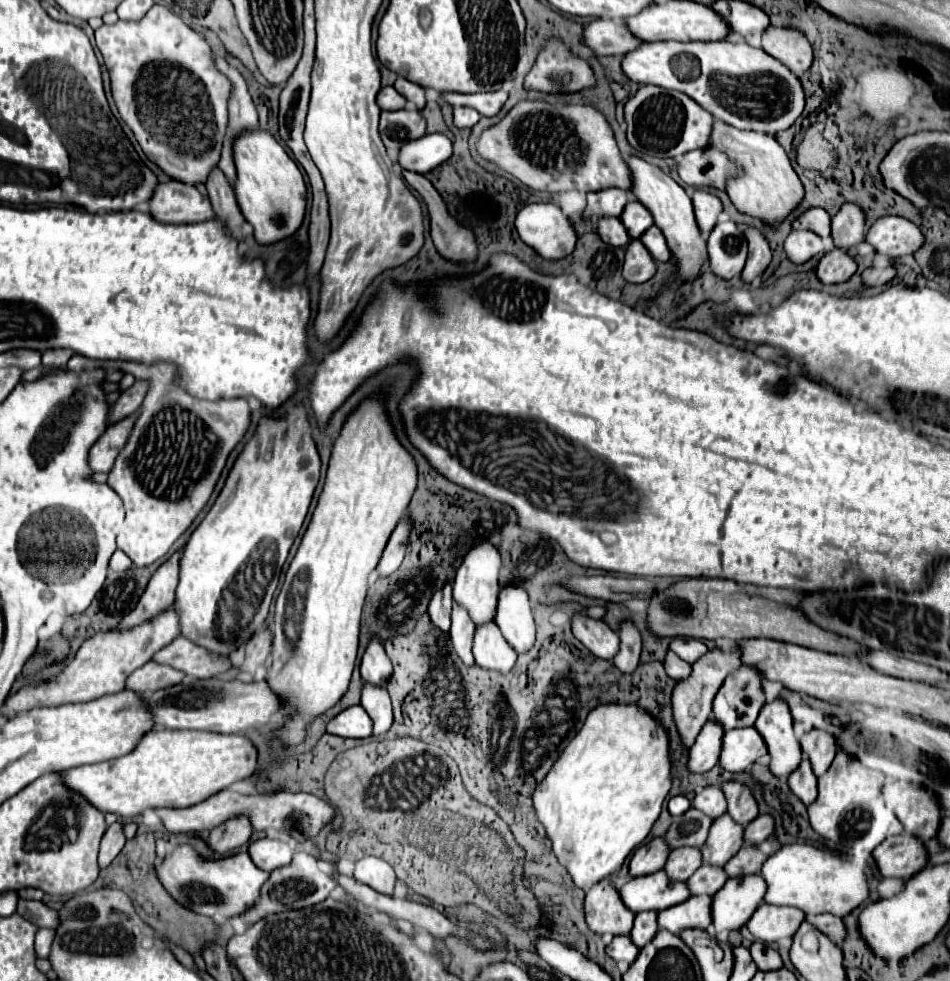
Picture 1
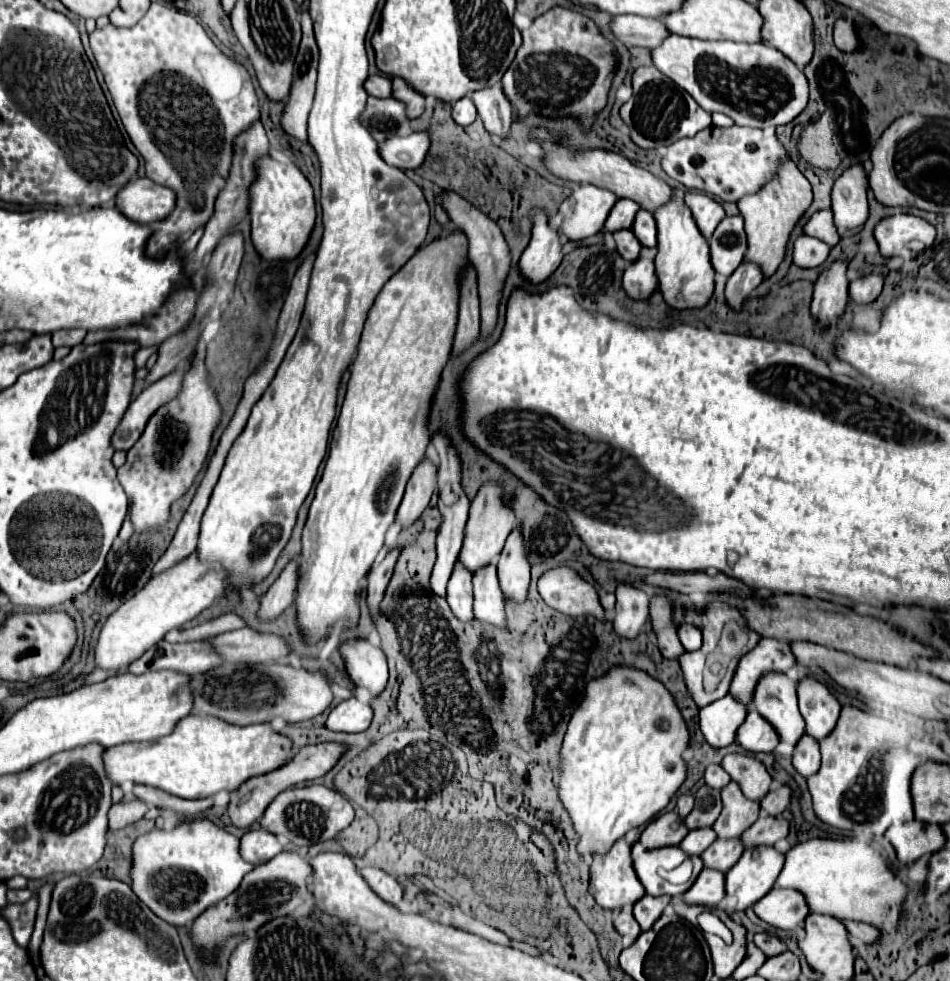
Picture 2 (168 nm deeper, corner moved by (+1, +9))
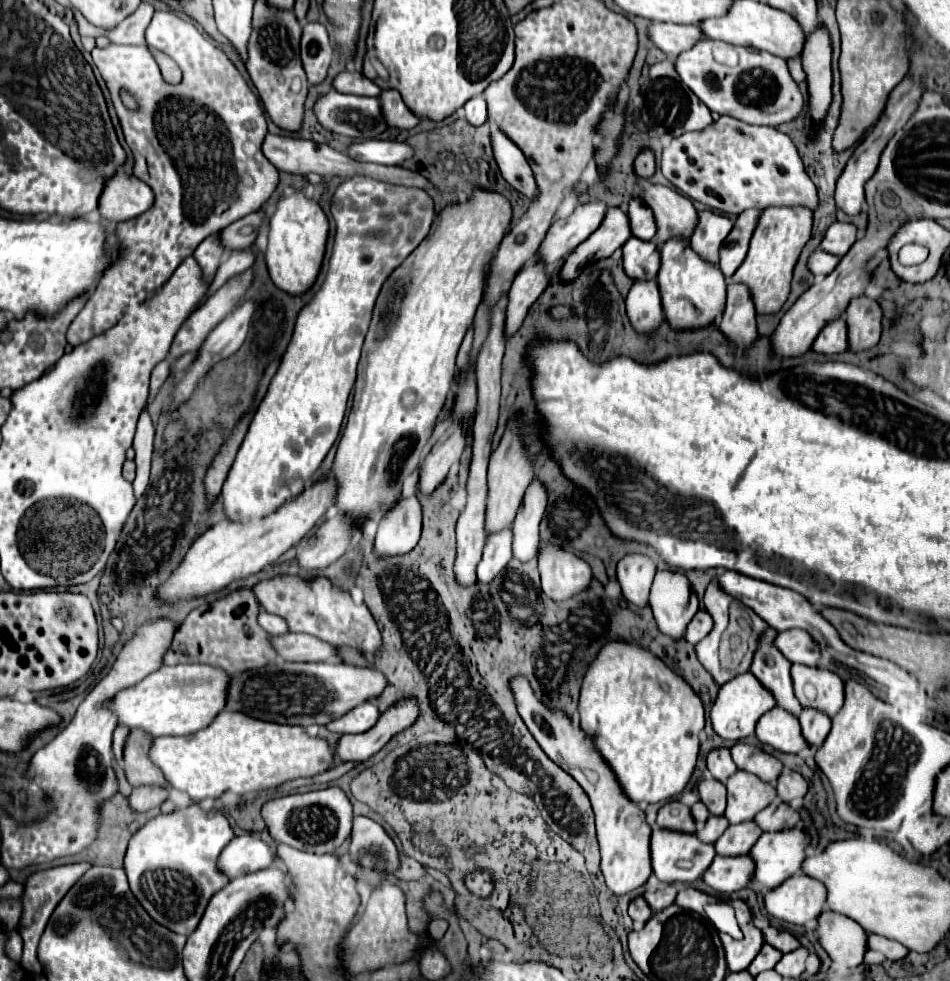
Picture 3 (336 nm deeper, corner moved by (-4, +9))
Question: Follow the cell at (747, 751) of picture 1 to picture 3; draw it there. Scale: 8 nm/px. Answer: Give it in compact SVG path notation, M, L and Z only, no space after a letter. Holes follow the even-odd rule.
M778 706L762 714L756 724L756 736L762 744L768 744L780 752L796 754L808 746L802 738L798 718L786 710L780 710Z

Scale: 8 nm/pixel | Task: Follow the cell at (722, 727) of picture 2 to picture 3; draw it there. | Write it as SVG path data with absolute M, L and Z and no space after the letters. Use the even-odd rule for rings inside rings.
M752 672L740 674L736 678L732 678L728 684L724 684L718 692L718 698L710 710L710 720L712 720L712 728L714 732L724 738L724 740L732 740L738 742L742 738L748 738L754 734L754 726L758 722L758 718L768 712L770 708L776 706L776 700L772 698L772 694L768 690L764 690L764 686L760 686L760 682L756 682Z

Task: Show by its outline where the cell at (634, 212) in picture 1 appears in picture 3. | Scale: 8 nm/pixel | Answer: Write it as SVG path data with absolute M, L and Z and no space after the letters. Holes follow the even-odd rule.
M608 208L608 214L604 218L604 226L588 238L588 242L582 242L574 254L564 262L560 276L564 282L570 282L578 276L578 272L592 260L608 258L618 250L628 238L632 236L630 232L630 220L628 214L620 208Z

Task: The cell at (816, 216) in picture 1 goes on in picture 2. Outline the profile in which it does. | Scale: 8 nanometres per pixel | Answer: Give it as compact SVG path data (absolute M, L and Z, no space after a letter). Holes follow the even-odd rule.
M819 210L811 216L811 220L805 226L805 234L819 238L827 246L835 246L839 242L839 232L833 224L833 214L831 210Z

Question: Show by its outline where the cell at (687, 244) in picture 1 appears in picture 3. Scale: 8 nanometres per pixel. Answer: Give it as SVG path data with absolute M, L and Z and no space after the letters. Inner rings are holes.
M684 236L668 238L660 246L660 270L658 270L658 288L662 294L664 316L670 326L678 330L684 328L700 328L718 318L726 302L726 282L720 268L704 260L696 250L692 250L690 242Z

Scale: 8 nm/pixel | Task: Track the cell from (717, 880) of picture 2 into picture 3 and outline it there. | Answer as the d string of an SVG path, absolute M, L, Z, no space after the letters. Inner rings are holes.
M716 856L712 866L704 872L704 884L716 894L728 896L748 886L752 876L752 860L748 856L722 858Z

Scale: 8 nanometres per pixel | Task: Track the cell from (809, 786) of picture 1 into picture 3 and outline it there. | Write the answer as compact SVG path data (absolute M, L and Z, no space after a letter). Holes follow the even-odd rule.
M804 708L802 714L798 716L800 726L802 726L802 736L808 742L810 748L818 750L824 744L824 736L828 736L830 730L830 720L826 714L818 710L808 710Z

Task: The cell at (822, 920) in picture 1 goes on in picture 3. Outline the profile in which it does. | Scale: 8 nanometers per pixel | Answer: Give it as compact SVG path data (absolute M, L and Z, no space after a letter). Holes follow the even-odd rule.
M868 934L868 948L882 952L888 960L902 960L908 954L908 950L900 942L878 934Z

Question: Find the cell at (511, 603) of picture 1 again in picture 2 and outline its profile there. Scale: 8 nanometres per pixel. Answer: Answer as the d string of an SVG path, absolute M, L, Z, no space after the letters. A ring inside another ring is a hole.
M515 524L511 534L507 536L505 548L499 556L497 572L499 572L501 590L507 596L511 596L515 600L521 600L527 594L527 588L529 588L529 560L527 560L525 542L523 542L523 534L521 534L519 524Z

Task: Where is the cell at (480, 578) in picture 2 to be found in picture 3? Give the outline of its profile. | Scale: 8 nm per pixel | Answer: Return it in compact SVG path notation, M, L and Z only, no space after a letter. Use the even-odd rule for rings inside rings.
M502 530L488 538L484 546L484 556L478 564L478 582L492 582L512 558L512 532Z

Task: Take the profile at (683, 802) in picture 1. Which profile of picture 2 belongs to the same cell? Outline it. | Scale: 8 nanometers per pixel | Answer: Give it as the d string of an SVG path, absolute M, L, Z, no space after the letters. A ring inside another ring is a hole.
M683 794L677 798L677 810L679 810L679 816L685 818L691 810L693 810L693 796L691 794Z

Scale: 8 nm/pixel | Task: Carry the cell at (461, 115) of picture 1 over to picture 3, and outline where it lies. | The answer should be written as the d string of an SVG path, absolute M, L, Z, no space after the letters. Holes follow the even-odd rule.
M476 96L476 98L470 98L466 104L464 104L464 112L466 112L466 120L472 124L472 126L480 126L486 122L486 102L482 96Z

